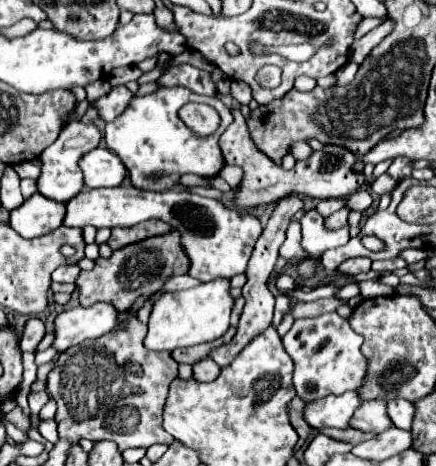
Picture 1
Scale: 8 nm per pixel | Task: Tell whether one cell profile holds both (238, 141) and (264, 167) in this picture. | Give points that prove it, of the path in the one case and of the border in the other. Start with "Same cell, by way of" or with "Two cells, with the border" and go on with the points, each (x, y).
Same cell, by way of (249, 154)

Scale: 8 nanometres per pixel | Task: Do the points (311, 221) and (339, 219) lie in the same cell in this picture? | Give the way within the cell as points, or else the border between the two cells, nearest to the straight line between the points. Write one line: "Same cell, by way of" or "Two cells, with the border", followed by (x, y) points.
Two cells, with the border (325, 218), (326, 228), (328, 228), (328, 230), (340, 229), (341, 227), (344, 227), (346, 226), (346, 224), (348, 224)

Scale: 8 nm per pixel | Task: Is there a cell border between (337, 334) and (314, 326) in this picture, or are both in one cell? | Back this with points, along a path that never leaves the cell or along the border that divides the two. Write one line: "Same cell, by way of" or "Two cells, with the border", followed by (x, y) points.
Same cell, by way of (326, 331)

